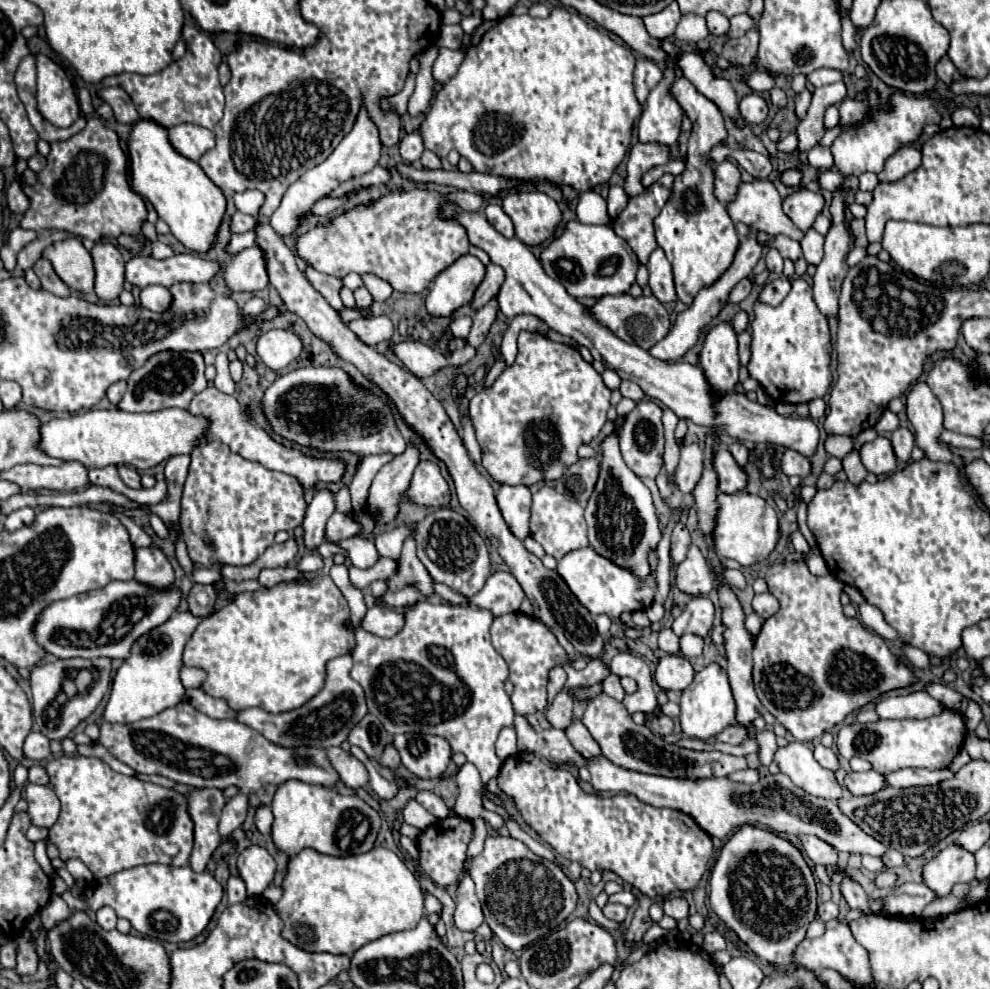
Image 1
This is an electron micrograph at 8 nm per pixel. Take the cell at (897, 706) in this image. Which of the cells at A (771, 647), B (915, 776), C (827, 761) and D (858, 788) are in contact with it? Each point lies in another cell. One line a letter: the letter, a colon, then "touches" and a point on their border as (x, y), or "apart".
A: touches (883, 695)
B: apart
C: apart
D: apart

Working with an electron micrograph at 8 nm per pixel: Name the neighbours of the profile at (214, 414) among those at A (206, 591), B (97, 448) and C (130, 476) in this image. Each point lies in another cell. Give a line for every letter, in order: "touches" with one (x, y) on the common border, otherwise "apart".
A: apart
B: touches (203, 418)
C: apart

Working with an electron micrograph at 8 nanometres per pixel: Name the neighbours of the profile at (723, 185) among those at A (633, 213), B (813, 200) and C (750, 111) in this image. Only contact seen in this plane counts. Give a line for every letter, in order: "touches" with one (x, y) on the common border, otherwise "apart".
A: apart
B: apart
C: apart

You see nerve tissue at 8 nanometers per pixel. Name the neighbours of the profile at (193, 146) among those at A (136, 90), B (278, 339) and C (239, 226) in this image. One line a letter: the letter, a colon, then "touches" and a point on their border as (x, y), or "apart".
A: touches (191, 122)
B: apart
C: apart

